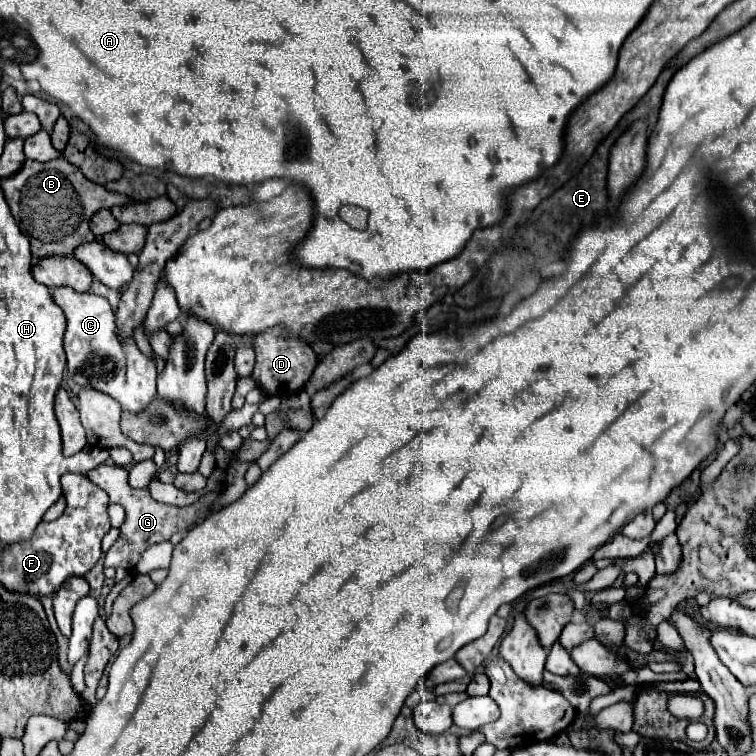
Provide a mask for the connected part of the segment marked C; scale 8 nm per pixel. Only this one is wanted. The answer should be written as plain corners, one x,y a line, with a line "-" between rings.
55,287
51,297
67,317
63,345
71,379
81,387
103,389
103,393
109,393
129,413
145,411
157,399
157,369
155,363
147,359
135,343
123,343
119,339
115,313
109,301
93,293
77,293
71,287

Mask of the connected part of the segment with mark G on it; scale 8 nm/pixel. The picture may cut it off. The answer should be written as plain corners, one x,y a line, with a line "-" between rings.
101,463
95,469
91,469
91,473
87,473
87,477
99,485
101,489
105,489
105,493
109,495
111,503
119,503
125,507
125,521
121,525
121,535
119,539
111,545
111,549
105,555
105,567
125,567
125,569
133,569
141,557
141,553
161,541
167,541
173,533
185,533
189,531
193,525
197,525
199,521
203,521
209,513
211,507
219,501
221,493
219,491
209,491
203,497
199,497
195,503
187,505
187,507
175,507
175,505
165,505
155,501
149,495
149,489
133,489
127,485
127,469
113,465
113,463

